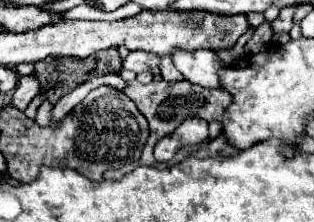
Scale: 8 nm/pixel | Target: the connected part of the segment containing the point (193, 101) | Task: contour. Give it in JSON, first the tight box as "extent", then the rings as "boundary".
{"extent":[51,74,233,168],"boundary":[[[103,74],[103,76],[97,76],[97,78],[93,78],[93,80],[87,80],[85,84],[77,86],[73,92],[65,94],[65,96],[53,106],[53,110],[51,110],[51,120],[53,120],[53,122],[61,122],[93,88],[97,88],[97,86],[101,86],[101,84],[107,84],[107,86],[113,86],[113,88],[125,92],[125,94],[137,104],[139,112],[147,118],[149,128],[151,128],[151,136],[149,136],[149,140],[147,140],[147,144],[145,144],[145,150],[143,150],[143,156],[141,156],[139,164],[147,164],[147,166],[155,166],[155,168],[165,168],[167,164],[161,164],[161,162],[157,162],[157,160],[153,158],[153,148],[155,148],[157,140],[169,136],[169,134],[185,120],[181,112],[187,112],[189,116],[201,116],[203,120],[207,120],[207,122],[209,122],[209,140],[213,140],[213,138],[217,138],[217,136],[221,134],[221,130],[223,130],[223,126],[221,126],[221,116],[223,116],[223,112],[231,106],[231,100],[233,100],[227,90],[221,90],[221,88],[219,88],[219,90],[209,90],[209,88],[193,86],[193,84],[189,84],[187,80],[173,82],[173,84],[169,84],[169,82],[165,82],[165,80],[161,80],[161,82],[151,82],[151,84],[139,84],[137,80],[125,82],[119,74]]]}

